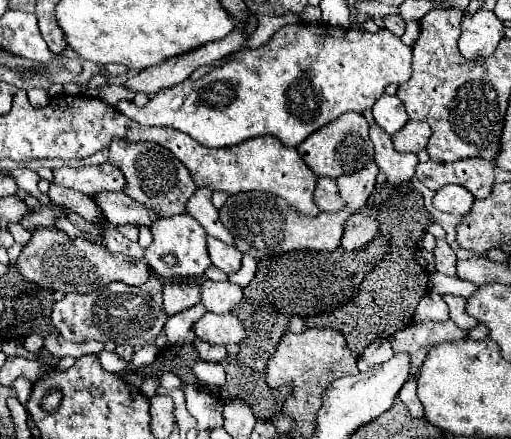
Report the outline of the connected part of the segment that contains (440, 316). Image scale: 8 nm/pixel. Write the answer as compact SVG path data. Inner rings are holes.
M427 294L419 304L419 316L423 320L449 320L447 304L439 294Z

